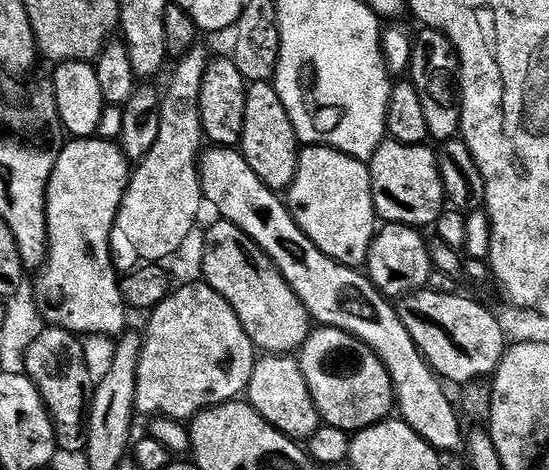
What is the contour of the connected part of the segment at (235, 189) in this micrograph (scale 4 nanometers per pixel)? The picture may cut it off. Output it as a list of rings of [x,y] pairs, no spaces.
[[[212,146],[209,149],[209,152],[201,151],[198,159],[203,199],[209,205],[212,203],[220,211],[219,215],[223,219],[241,228],[271,258],[276,269],[286,278],[286,282],[292,287],[294,294],[298,294],[309,317],[317,325],[346,331],[376,352],[392,376],[395,403],[398,405],[399,415],[405,423],[409,424],[426,443],[431,444],[441,453],[446,454],[446,452],[454,451],[455,448],[459,449],[462,444],[461,417],[454,404],[454,409],[452,409],[452,404],[448,401],[447,394],[444,393],[443,386],[445,387],[445,385],[442,383],[441,377],[432,371],[428,361],[424,359],[424,355],[420,353],[420,349],[410,338],[406,326],[402,326],[395,307],[372,285],[371,280],[363,271],[339,264],[334,258],[330,258],[322,250],[318,250],[318,246],[314,246],[310,237],[296,224],[296,219],[288,211],[287,203],[277,193],[268,189],[262,182],[262,178],[258,178],[258,174],[254,174],[254,170],[250,170],[250,162],[246,162],[243,151],[223,146]]]

